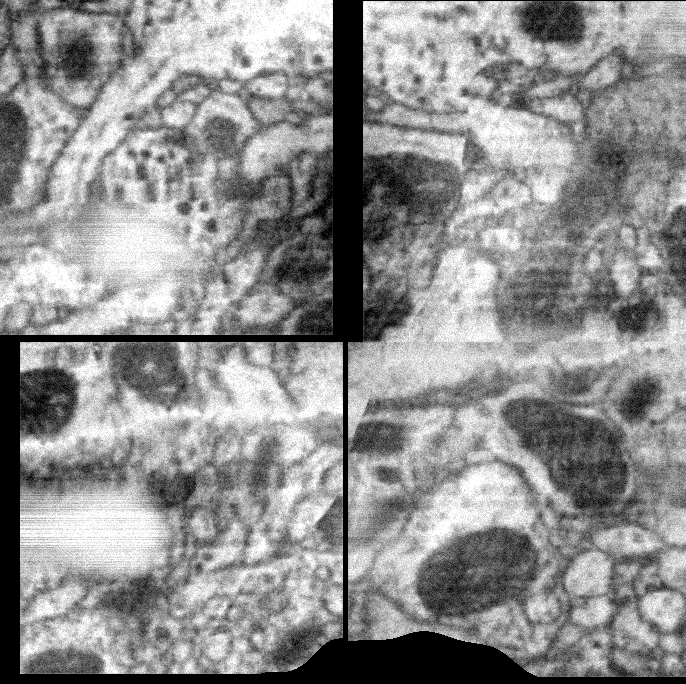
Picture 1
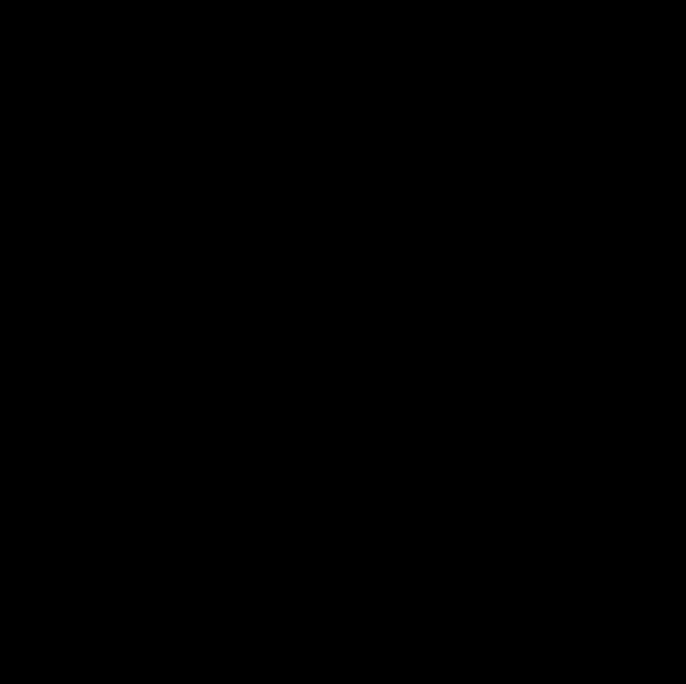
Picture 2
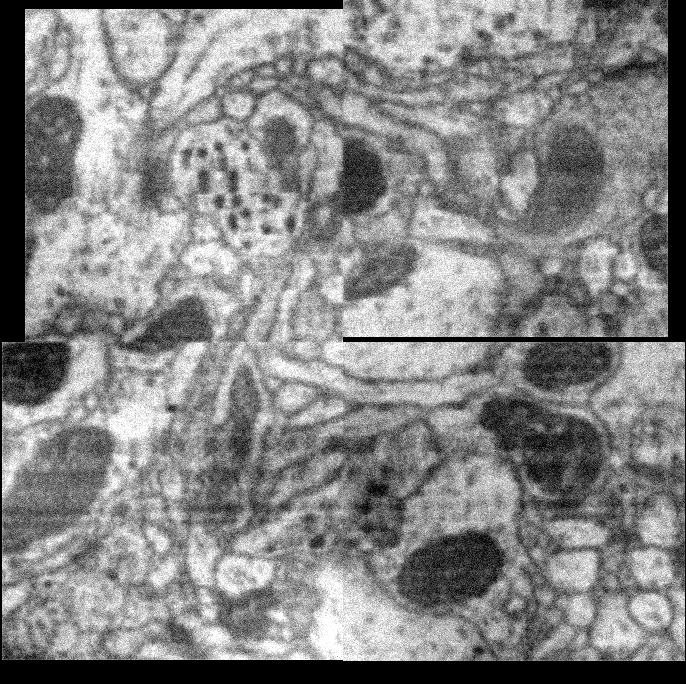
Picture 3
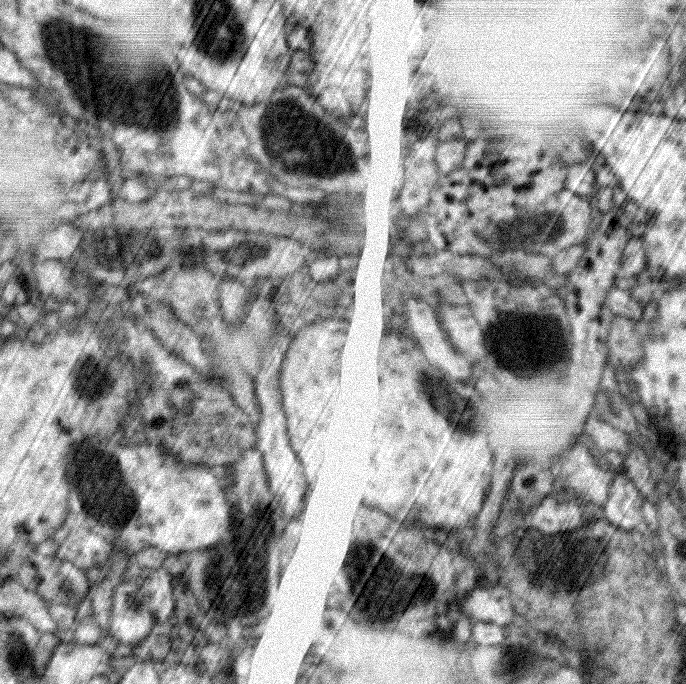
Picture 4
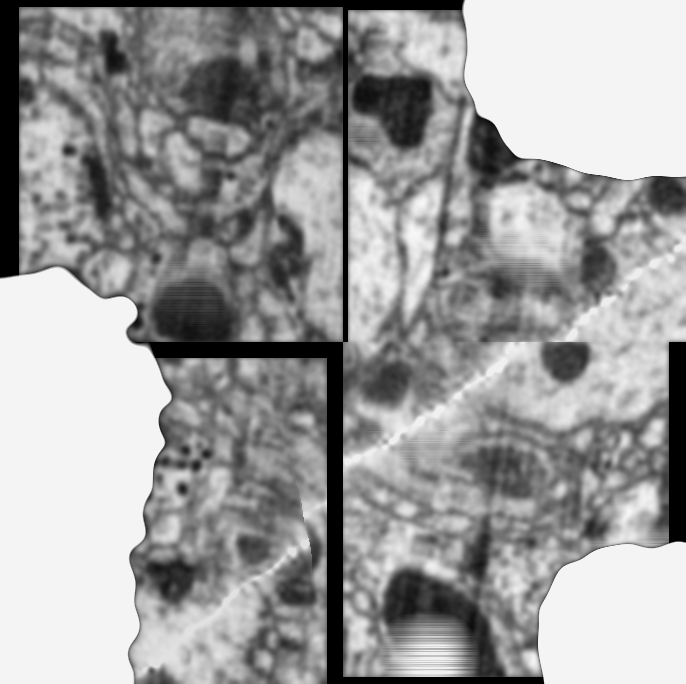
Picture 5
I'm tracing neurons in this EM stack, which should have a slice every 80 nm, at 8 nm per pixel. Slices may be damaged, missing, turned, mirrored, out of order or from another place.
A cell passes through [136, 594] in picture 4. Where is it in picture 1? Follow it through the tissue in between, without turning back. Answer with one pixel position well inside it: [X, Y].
[591, 573]

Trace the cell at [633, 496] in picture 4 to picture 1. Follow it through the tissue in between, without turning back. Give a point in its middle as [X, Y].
[564, 107]

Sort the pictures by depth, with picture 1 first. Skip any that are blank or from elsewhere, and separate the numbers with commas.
1, 3, 4, 5

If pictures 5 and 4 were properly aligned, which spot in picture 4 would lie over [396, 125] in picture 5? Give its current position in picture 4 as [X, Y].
[386, 572]

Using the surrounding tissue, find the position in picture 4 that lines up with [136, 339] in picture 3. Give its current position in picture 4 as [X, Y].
[296, 108]

